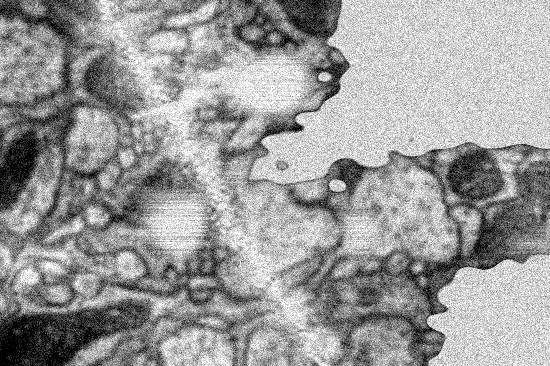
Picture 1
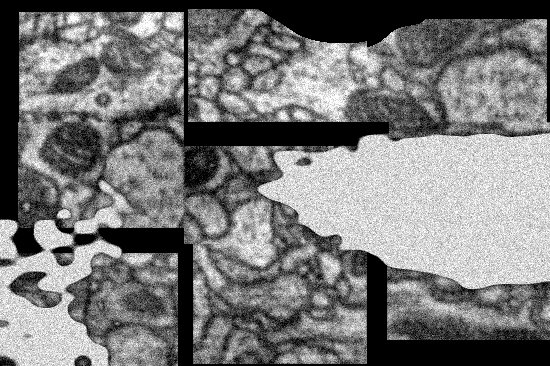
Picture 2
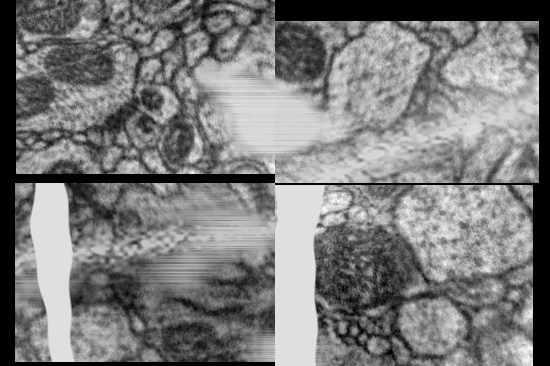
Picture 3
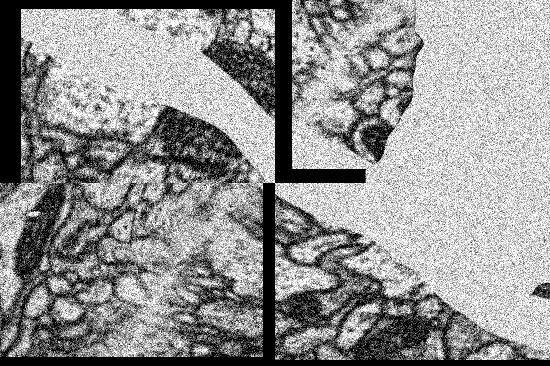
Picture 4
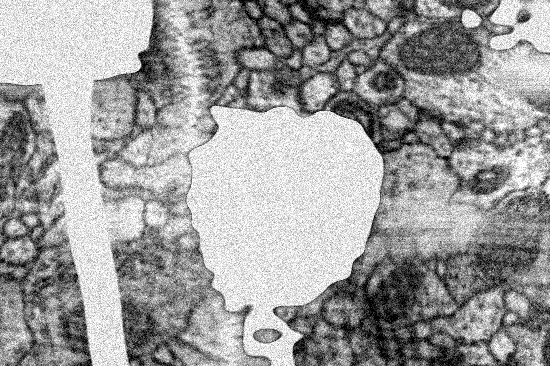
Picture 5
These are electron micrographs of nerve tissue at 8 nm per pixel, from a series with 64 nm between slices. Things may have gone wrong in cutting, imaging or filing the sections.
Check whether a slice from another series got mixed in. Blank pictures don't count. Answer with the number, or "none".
none

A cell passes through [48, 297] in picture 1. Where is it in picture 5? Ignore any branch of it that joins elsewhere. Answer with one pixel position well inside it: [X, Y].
[18, 251]

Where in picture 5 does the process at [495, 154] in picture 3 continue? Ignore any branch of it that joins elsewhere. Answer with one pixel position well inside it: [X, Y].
[344, 311]

